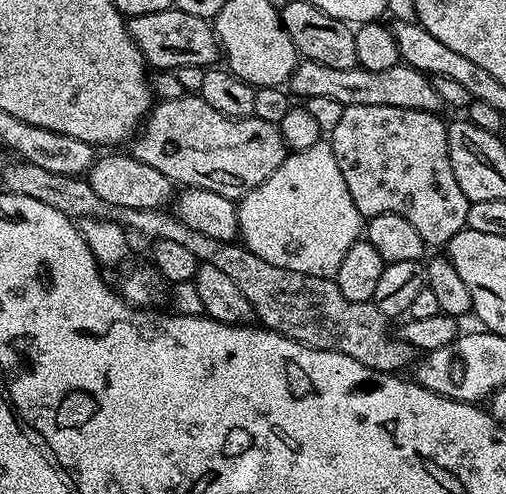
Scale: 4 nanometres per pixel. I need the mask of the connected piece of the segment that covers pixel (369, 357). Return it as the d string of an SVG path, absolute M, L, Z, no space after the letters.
M164 208L115 209L113 217L115 221L132 234L134 232L140 233L141 236L151 237L150 239L155 241L169 239L172 243L177 243L181 247L186 247L188 251L193 251L196 262L212 265L220 269L241 290L241 295L245 295L245 299L249 299L260 326L272 329L275 333L285 335L297 343L308 345L314 349L335 349L339 353L357 359L357 363L365 363L365 367L376 369L382 373L403 371L407 364L410 366L416 360L416 350L409 343L405 343L402 337L396 335L393 329L387 326L390 325L389 319L375 304L371 301L350 301L345 299L345 295L341 295L335 280L330 277L301 275L297 271L289 271L285 267L273 267L273 263L265 263L265 259L253 255L253 251L249 251L246 245L242 243L209 239L209 235L201 235L201 231L193 231L193 227L185 227L185 223L181 223L175 218L174 212L166 211Z

